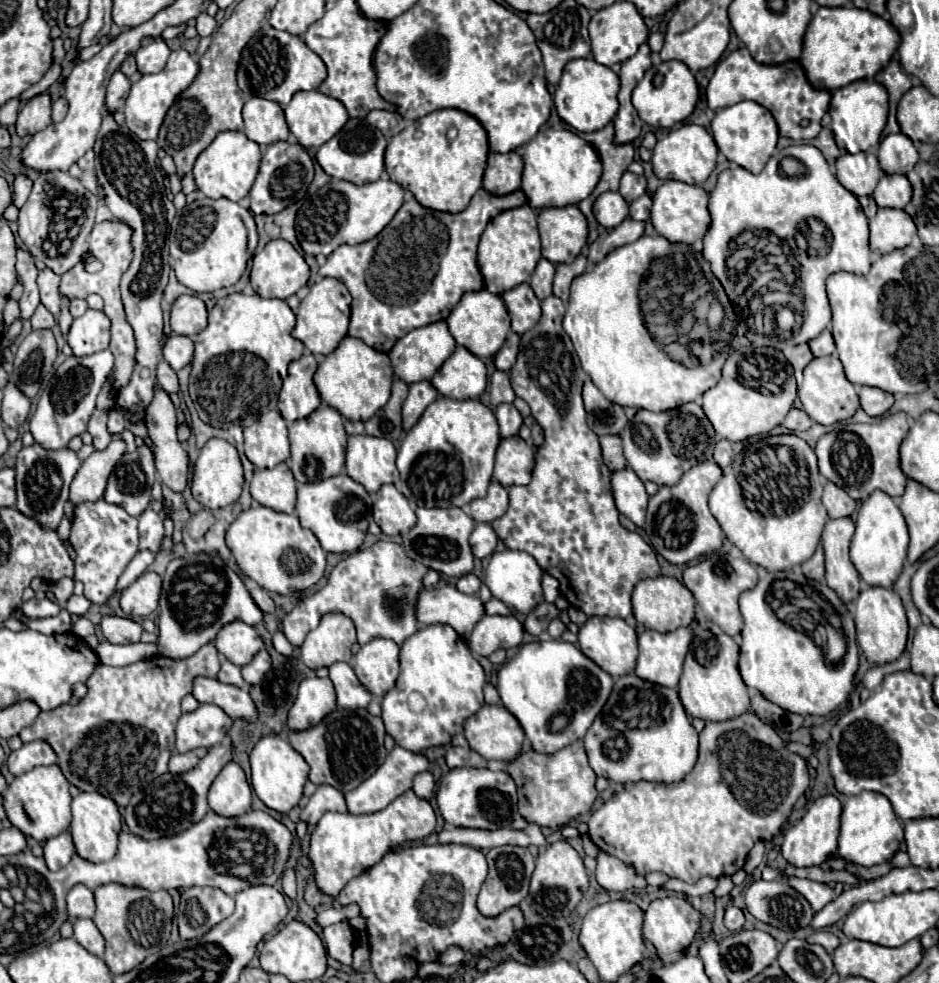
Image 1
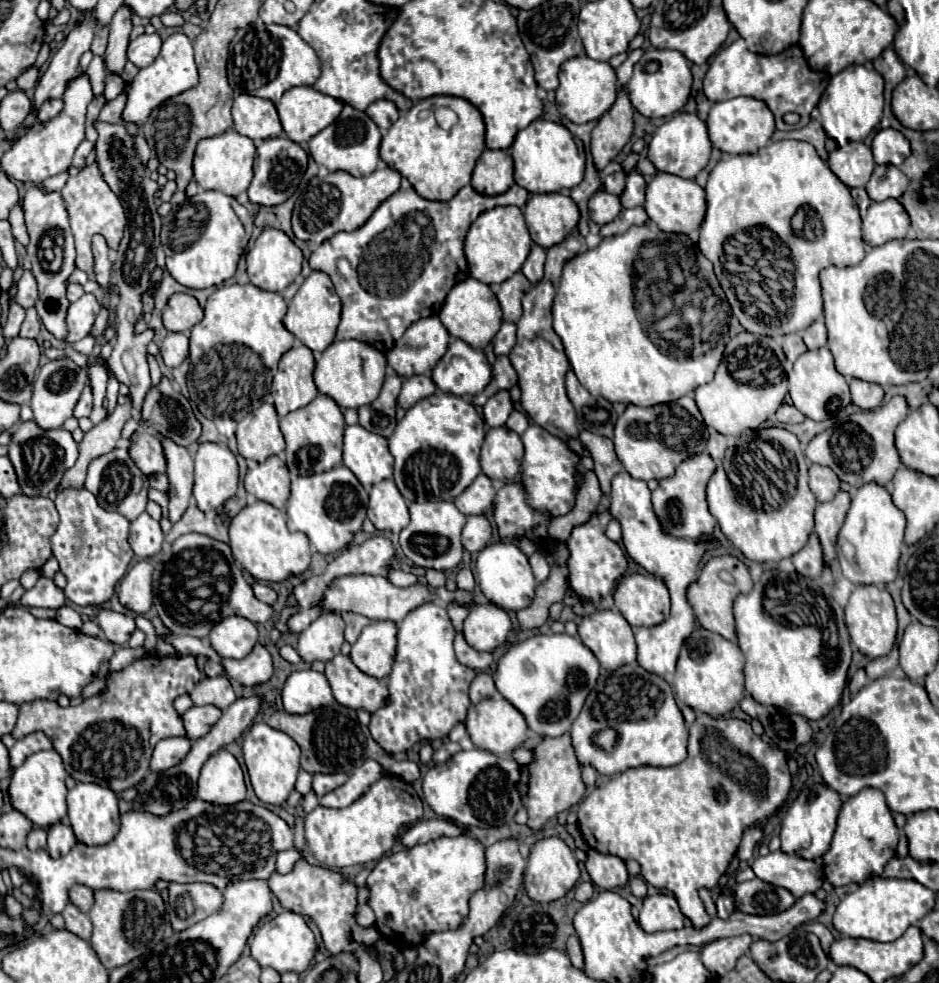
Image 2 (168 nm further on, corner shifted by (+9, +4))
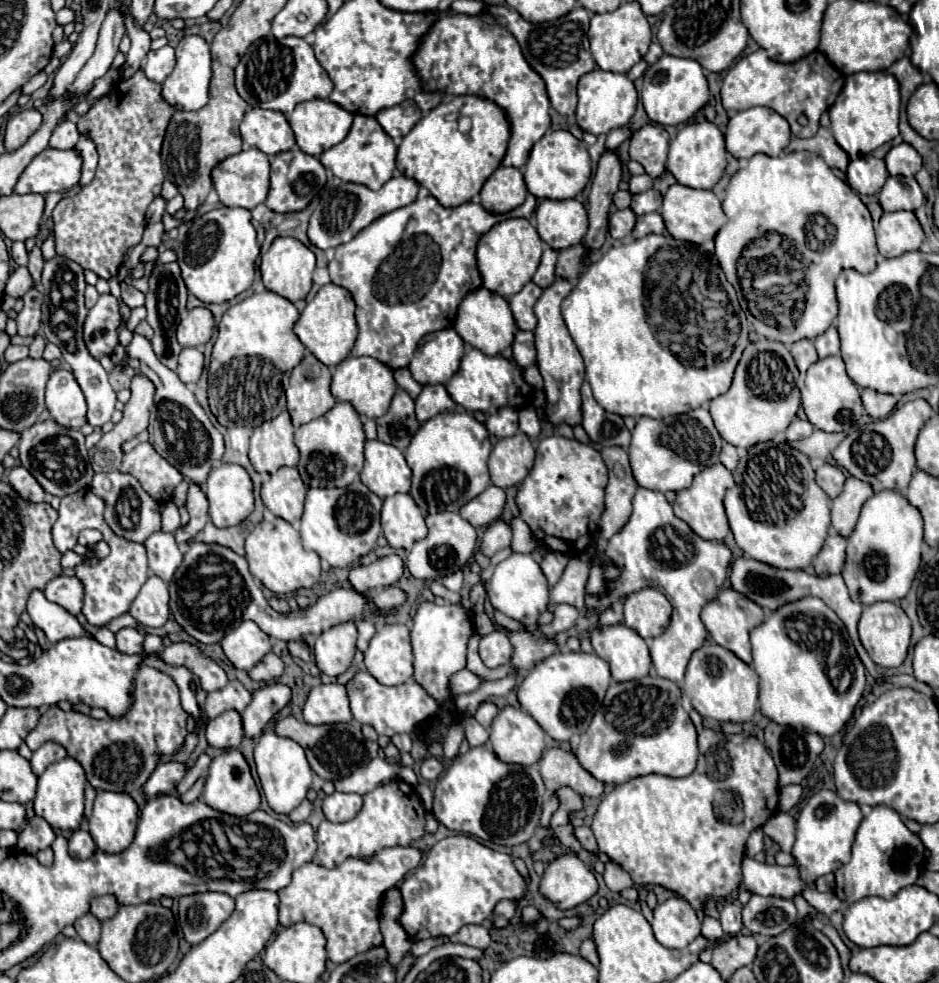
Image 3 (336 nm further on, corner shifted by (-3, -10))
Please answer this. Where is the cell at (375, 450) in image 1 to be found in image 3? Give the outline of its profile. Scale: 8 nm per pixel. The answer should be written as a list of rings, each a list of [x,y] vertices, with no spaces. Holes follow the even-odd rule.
[[[367,440],[361,482],[379,498],[387,498],[397,492],[409,492],[411,468],[407,466],[401,450],[395,446],[381,440]]]

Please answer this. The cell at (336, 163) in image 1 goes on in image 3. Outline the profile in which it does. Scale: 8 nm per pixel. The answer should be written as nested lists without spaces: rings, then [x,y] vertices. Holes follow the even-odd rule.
[[[355,114],[353,126],[351,126],[347,138],[343,142],[339,142],[337,146],[325,150],[319,156],[319,162],[327,170],[331,170],[337,178],[341,178],[343,182],[355,182],[355,184],[363,184],[371,190],[377,190],[377,188],[381,188],[381,184],[385,184],[393,176],[395,152],[397,152],[397,146],[393,144],[391,136],[377,124],[375,118]]]

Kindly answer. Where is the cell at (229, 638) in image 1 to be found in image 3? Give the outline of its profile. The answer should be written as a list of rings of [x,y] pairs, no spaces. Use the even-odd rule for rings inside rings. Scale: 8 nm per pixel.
[[[243,622],[221,640],[221,646],[237,670],[249,672],[271,650],[271,638],[255,622]]]

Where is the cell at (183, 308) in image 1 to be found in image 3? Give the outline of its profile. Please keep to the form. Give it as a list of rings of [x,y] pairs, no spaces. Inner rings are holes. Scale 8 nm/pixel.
[[[193,308],[177,326],[177,342],[181,346],[201,346],[213,336],[213,314],[207,308]]]

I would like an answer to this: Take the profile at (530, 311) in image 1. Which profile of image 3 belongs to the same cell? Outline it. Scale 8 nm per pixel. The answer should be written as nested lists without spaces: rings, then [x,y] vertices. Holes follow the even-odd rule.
[[[529,282],[529,284],[523,286],[523,290],[521,290],[519,294],[515,294],[515,296],[509,298],[509,306],[511,306],[511,310],[513,310],[517,328],[521,328],[521,330],[533,330],[533,328],[535,328],[537,318],[535,318],[535,314],[533,314],[533,306],[535,306],[535,302],[539,300],[541,292],[543,292],[543,290],[541,290],[537,284]]]

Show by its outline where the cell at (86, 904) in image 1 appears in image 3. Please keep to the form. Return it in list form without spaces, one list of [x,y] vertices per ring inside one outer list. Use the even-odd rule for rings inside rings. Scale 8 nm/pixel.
[[[99,896],[91,900],[91,910],[93,916],[97,916],[97,920],[109,920],[115,912],[117,912],[117,902],[113,900],[113,896]]]

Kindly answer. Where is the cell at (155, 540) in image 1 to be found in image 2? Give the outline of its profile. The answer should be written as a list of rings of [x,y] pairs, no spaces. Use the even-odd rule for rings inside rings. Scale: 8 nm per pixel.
[[[143,512],[137,520],[131,522],[129,544],[137,558],[151,558],[161,552],[163,546],[163,530],[157,520],[153,520],[147,512]]]

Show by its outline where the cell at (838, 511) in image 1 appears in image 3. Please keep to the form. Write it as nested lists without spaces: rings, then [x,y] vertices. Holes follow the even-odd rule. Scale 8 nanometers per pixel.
[[[823,464],[817,470],[817,484],[829,498],[837,498],[843,492],[845,472],[835,464]]]

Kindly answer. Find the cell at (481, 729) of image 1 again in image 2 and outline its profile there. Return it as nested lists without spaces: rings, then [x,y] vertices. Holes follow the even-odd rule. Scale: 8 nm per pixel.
[[[501,696],[485,698],[479,704],[469,706],[465,726],[467,726],[467,732],[469,732],[469,736],[471,736],[471,740],[473,740],[473,744],[477,748],[493,752],[493,754],[499,754],[499,756],[501,754],[509,754],[517,746],[521,746],[527,740],[527,732],[529,732],[523,714]]]

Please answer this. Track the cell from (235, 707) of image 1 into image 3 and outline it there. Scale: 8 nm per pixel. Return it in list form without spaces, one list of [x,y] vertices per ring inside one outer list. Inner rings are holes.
[[[231,680],[225,688],[209,692],[205,700],[205,714],[209,720],[217,718],[225,710],[243,712],[245,706],[251,702],[251,694],[243,688],[239,680]]]

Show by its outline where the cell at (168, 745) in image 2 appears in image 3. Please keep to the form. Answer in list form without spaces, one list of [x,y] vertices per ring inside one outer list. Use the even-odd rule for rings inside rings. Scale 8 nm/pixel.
[[[171,760],[165,764],[157,766],[157,772],[153,772],[153,776],[147,780],[143,792],[149,798],[155,798],[159,794],[169,794],[175,790],[175,786],[183,780],[183,776],[187,774],[187,764],[179,762],[179,760]]]

